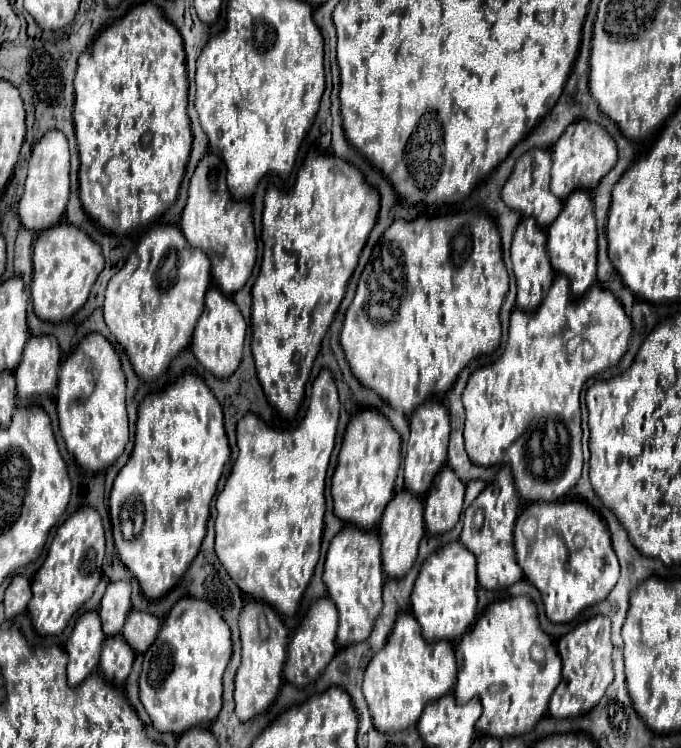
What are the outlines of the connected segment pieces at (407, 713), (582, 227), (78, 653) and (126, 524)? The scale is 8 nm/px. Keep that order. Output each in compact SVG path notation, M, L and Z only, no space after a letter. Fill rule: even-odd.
M400 612L386 646L372 656L364 670L362 690L372 724L376 724L380 732L400 732L414 726L428 702L446 696L454 688L456 672L458 664L452 644L446 640L424 640L416 618L410 612Z
M576 190L564 200L562 212L548 228L548 256L552 268L568 276L572 296L584 296L584 292L596 282L596 218L592 198L586 190Z
M86 612L76 620L76 626L66 642L68 684L72 688L80 686L80 682L98 668L104 638L98 612Z
M182 374L166 392L150 394L138 408L136 442L128 464L118 472L110 494L110 518L116 552L122 564L132 570L148 600L166 596L184 576L196 558L206 536L210 500L230 458L230 446L224 432L224 416L218 400L198 374Z

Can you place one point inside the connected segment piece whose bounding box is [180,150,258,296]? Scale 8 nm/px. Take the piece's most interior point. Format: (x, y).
(212, 221)

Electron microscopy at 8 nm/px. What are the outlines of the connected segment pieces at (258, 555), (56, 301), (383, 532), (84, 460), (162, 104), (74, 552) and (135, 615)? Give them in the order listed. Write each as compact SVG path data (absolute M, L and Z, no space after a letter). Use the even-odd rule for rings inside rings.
M322 370L314 380L306 420L292 434L246 414L236 428L240 454L216 500L218 560L246 596L264 600L284 616L298 612L320 558L326 470L336 442L338 418L340 400L330 370Z
M60 222L40 232L34 244L34 280L30 288L36 316L46 322L62 322L72 318L86 304L102 268L102 250L84 230L68 222Z
M410 490L398 492L384 510L380 520L380 542L382 542L382 568L388 578L402 578L412 568L418 556L418 544L424 536L424 506L420 496Z
M98 332L88 334L58 372L56 408L68 452L86 472L104 472L128 442L126 378L114 346Z
M144 2L136 8L132 8L124 18L110 24L78 60L78 72L74 78L74 88L76 88L74 128L76 128L78 150L80 150L80 200L84 204L84 212L92 220L96 220L102 228L110 230L112 234L126 234L138 226L146 228L148 224L158 220L174 204L174 200L178 196L178 190L180 190L180 184L182 184L182 178L186 172L186 164L190 158L190 150L192 150L192 130L188 126L188 112L186 112L186 106L188 106L186 82L188 82L186 80L186 54L184 54L182 36L176 30L176 26L164 18L162 10L152 2ZM144 132L152 132L152 142L148 146L142 146L142 142L140 142Z
M78 508L56 532L46 562L32 580L32 600L28 614L38 636L62 634L74 612L90 600L100 578L104 560L104 528L94 508Z
M132 610L124 624L122 636L136 654L144 654L160 630L160 620L148 612Z

